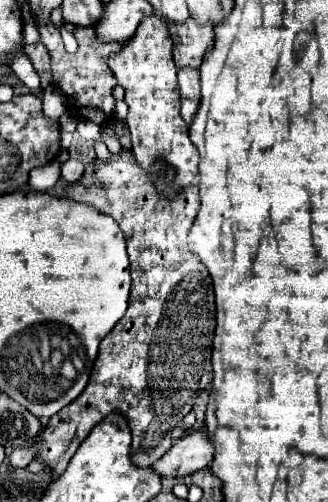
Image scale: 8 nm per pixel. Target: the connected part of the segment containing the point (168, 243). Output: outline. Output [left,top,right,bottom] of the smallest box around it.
[34,148,216,478]

